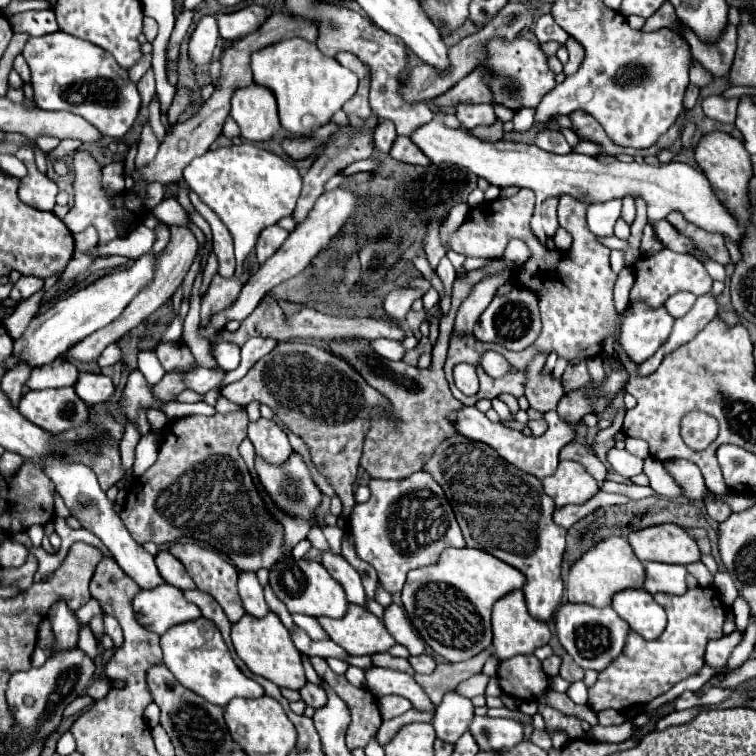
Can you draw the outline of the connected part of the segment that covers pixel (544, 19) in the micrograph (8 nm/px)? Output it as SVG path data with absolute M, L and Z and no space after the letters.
M544 14L538 18L536 26L534 26L534 34L540 42L548 42L548 40L556 40L560 44L564 44L568 40L568 34L564 34L564 30L556 24L552 14Z

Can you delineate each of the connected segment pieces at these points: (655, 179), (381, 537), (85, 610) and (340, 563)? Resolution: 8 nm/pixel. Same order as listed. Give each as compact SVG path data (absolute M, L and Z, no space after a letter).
M438 110L434 114L434 118L428 124L418 126L412 134L410 140L434 162L448 162L448 164L458 164L468 168L470 172L474 172L476 176L486 178L490 184L496 184L500 188L506 186L520 186L520 188L530 188L536 194L536 200L542 202L550 196L562 196L562 194L572 194L578 200L588 200L588 202L604 202L604 200L612 200L612 198L624 198L626 194L630 196L642 196L648 204L648 220L664 220L672 210L680 210L688 222L708 230L708 232L718 232L718 234L726 234L730 236L736 244L740 242L744 230L732 220L730 212L720 204L720 200L716 198L716 194L710 188L710 182L706 180L706 176L696 170L694 166L686 164L686 162L670 162L666 166L648 166L648 164L624 164L624 162L600 162L594 156L584 156L584 154L576 154L576 152L568 152L568 154L552 154L546 152L534 144L524 144L524 142L510 142L510 140L498 140L498 142L488 142L482 140L474 134L470 134L470 130L466 128L450 128L444 122L446 112Z
M420 470L404 480L370 480L370 492L372 492L372 496L368 502L354 506L354 512L348 520L348 528L354 534L358 556L376 568L382 586L390 594L402 590L408 570L438 562L442 550L446 550L450 546L454 546L454 548L466 546L462 530L454 518L452 506L446 498L442 486L432 478L432 474Z
M90 598L90 602L88 604L84 604L80 610L78 610L78 622L80 624L86 624L86 622L90 622L90 618L94 618L94 616L100 616L102 614L102 606L100 606L100 602L96 600L96 598Z
M324 550L322 564L344 586L346 596L352 604L366 606L366 594L364 594L364 588L360 582L360 574L344 560L344 556L338 556L338 554L332 554L330 550Z

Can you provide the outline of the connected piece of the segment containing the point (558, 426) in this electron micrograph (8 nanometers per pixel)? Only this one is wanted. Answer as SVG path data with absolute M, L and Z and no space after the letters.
M464 408L460 412L450 414L450 420L456 422L456 428L458 428L460 434L464 434L470 440L478 440L478 442L484 442L484 444L492 446L506 462L518 466L520 470L524 470L528 474L534 474L540 480L544 480L546 476L552 476L556 472L560 448L566 446L566 442L572 442L572 438L574 438L574 426L562 422L554 410L545 413L543 418L548 424L548 430L542 436L536 438L536 436L524 436L520 430L506 428L500 422L494 424L486 418L486 414L478 412L476 408Z

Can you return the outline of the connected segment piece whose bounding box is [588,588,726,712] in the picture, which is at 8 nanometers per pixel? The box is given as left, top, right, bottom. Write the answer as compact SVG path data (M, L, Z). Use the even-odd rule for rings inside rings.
M696 588L682 596L656 594L654 600L666 610L668 626L660 638L648 642L638 634L628 634L622 654L598 674L598 682L588 688L588 706L594 712L614 708L628 710L650 702L652 698L668 692L676 682L696 676L704 666L704 650L712 638L722 636L726 618L724 604L716 588Z

